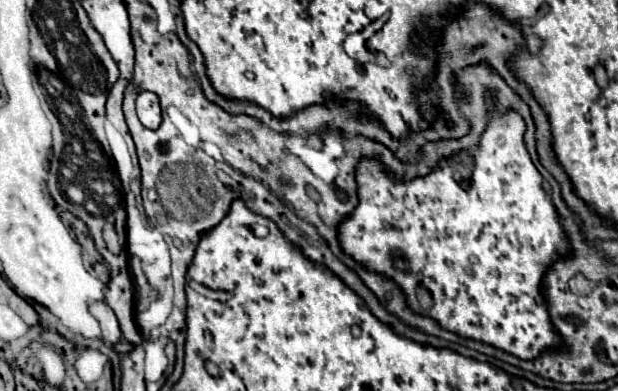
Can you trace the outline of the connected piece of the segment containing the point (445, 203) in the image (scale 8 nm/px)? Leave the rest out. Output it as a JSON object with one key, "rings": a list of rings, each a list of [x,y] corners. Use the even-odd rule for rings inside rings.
{"rings":[[[491,111],[489,127],[483,133],[481,145],[473,151],[473,155],[463,155],[463,159],[441,161],[441,165],[439,165],[441,171],[435,171],[427,177],[417,177],[413,181],[395,181],[393,177],[389,177],[387,169],[383,167],[383,163],[379,159],[363,159],[357,167],[359,205],[355,207],[355,213],[351,213],[351,217],[347,217],[347,221],[343,221],[339,225],[339,241],[341,241],[343,251],[349,253],[351,257],[355,257],[355,261],[363,261],[363,265],[367,265],[367,269],[379,269],[379,273],[383,273],[385,277],[391,277],[391,281],[395,281],[403,289],[403,293],[407,293],[407,303],[417,313],[435,317],[435,321],[439,321],[439,325],[443,325],[447,331],[459,333],[463,337],[471,337],[475,341],[495,345],[519,359],[535,359],[539,353],[543,353],[543,349],[561,349],[563,347],[563,345],[559,345],[559,337],[555,337],[555,331],[551,329],[551,321],[547,321],[547,305],[543,305],[543,293],[541,293],[539,285],[541,285],[543,269],[547,267],[549,259],[557,253],[557,247],[563,247],[565,235],[561,231],[559,219],[555,215],[555,209],[553,209],[549,197],[541,189],[543,179],[541,179],[539,171],[535,169],[535,165],[531,163],[531,157],[523,143],[523,133],[525,133],[525,123],[519,113]],[[467,269],[471,269],[473,275],[467,275]]]}

